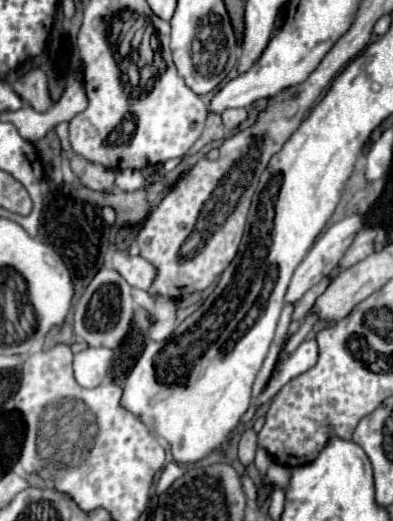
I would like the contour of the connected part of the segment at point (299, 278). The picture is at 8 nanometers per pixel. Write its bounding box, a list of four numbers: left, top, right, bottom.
[286,214,364,302]

